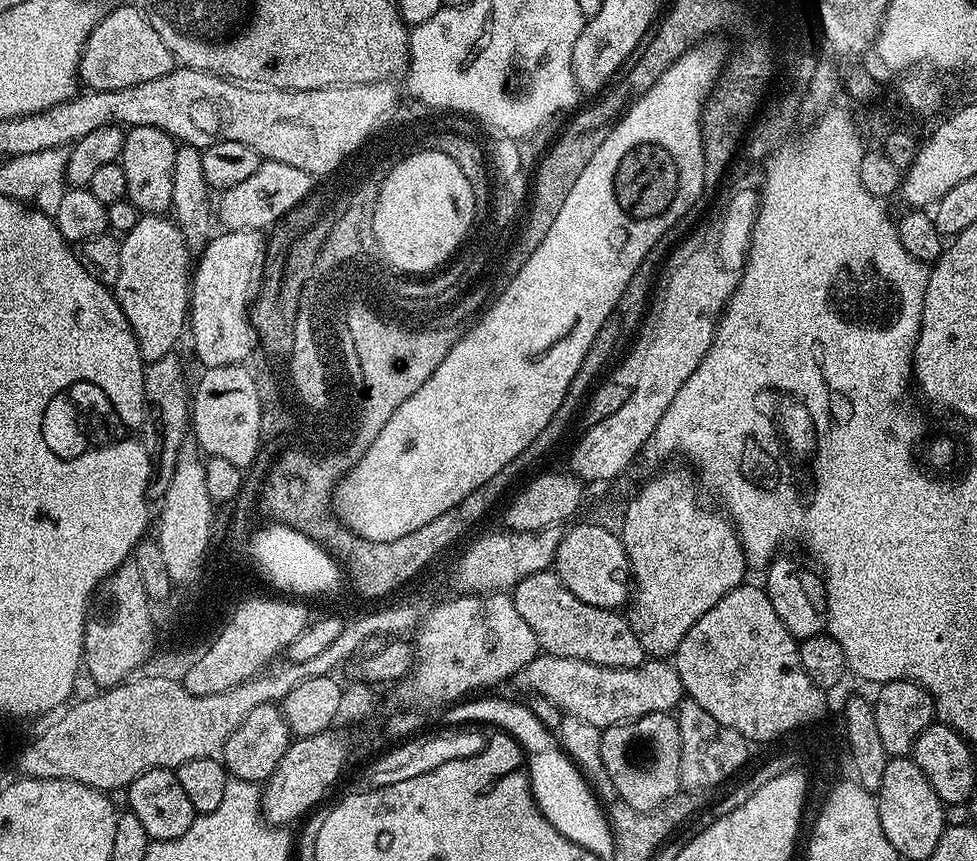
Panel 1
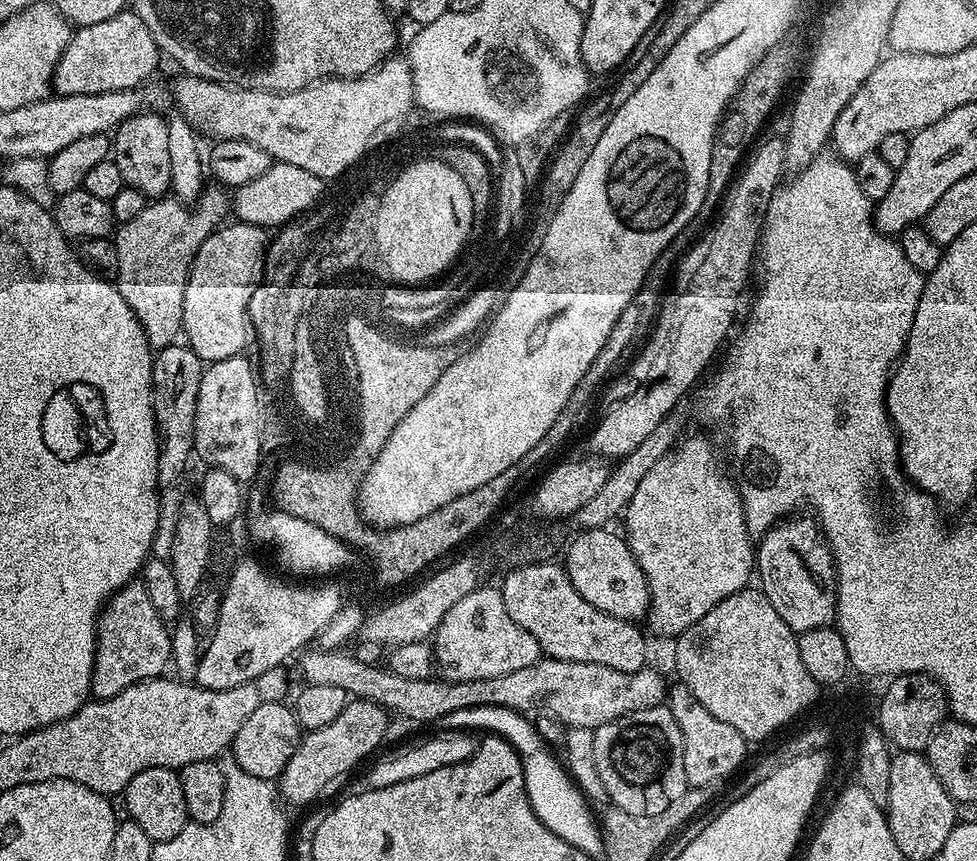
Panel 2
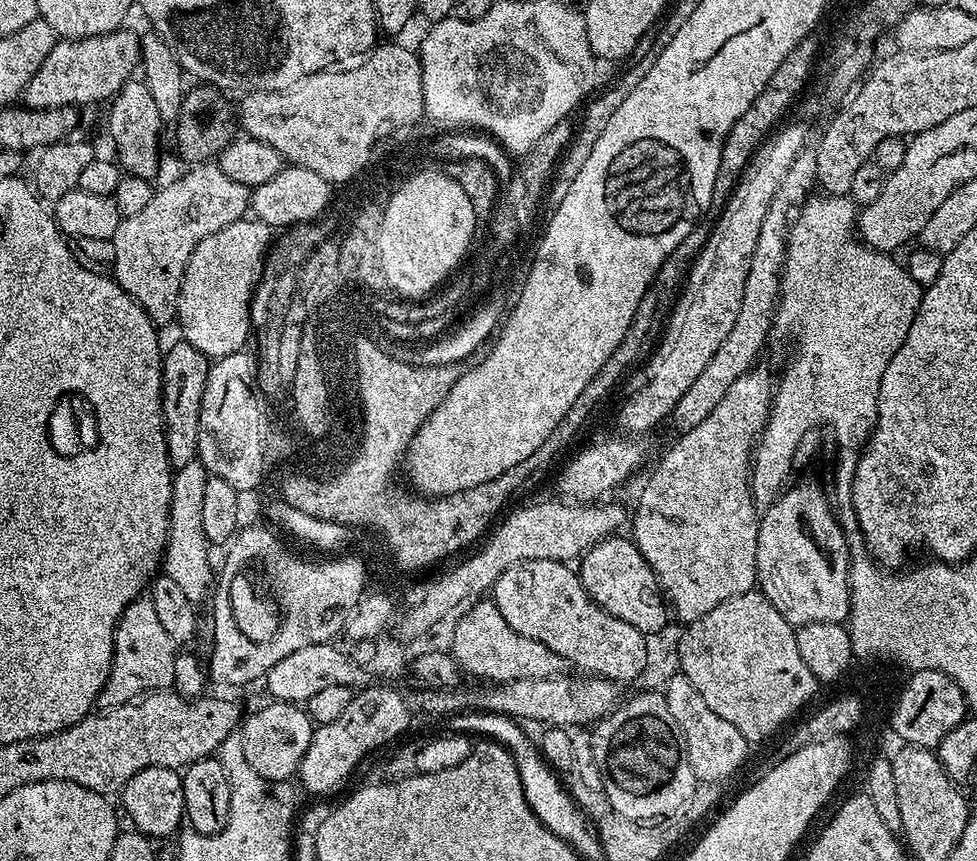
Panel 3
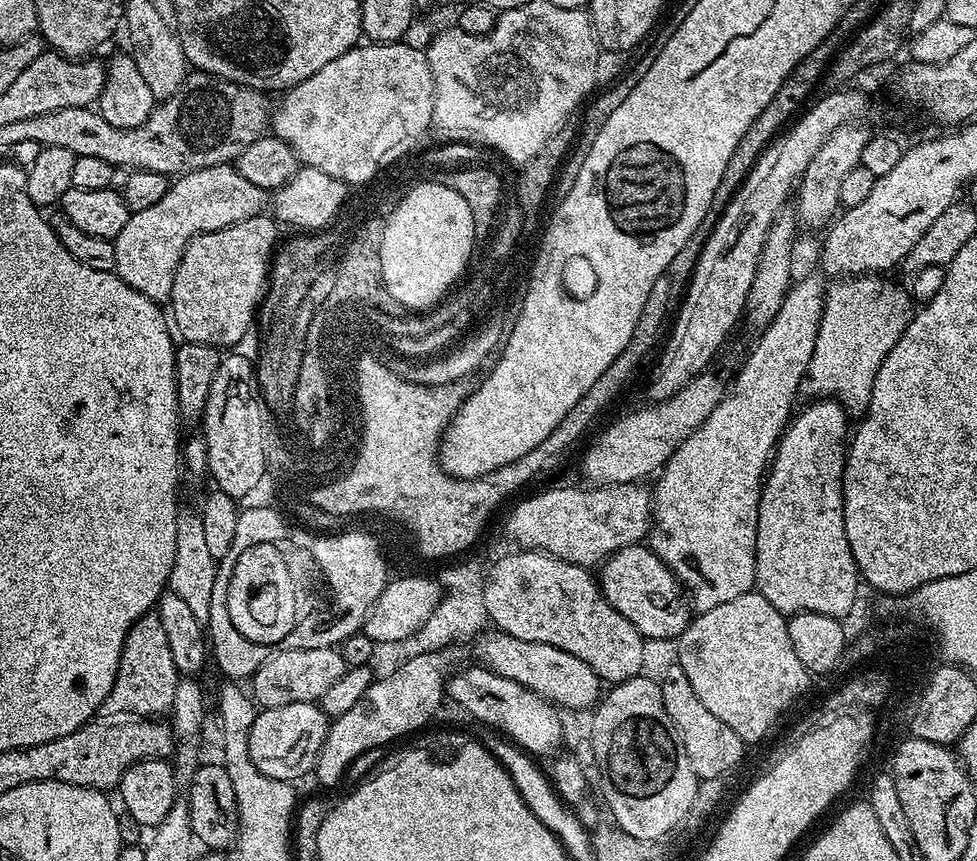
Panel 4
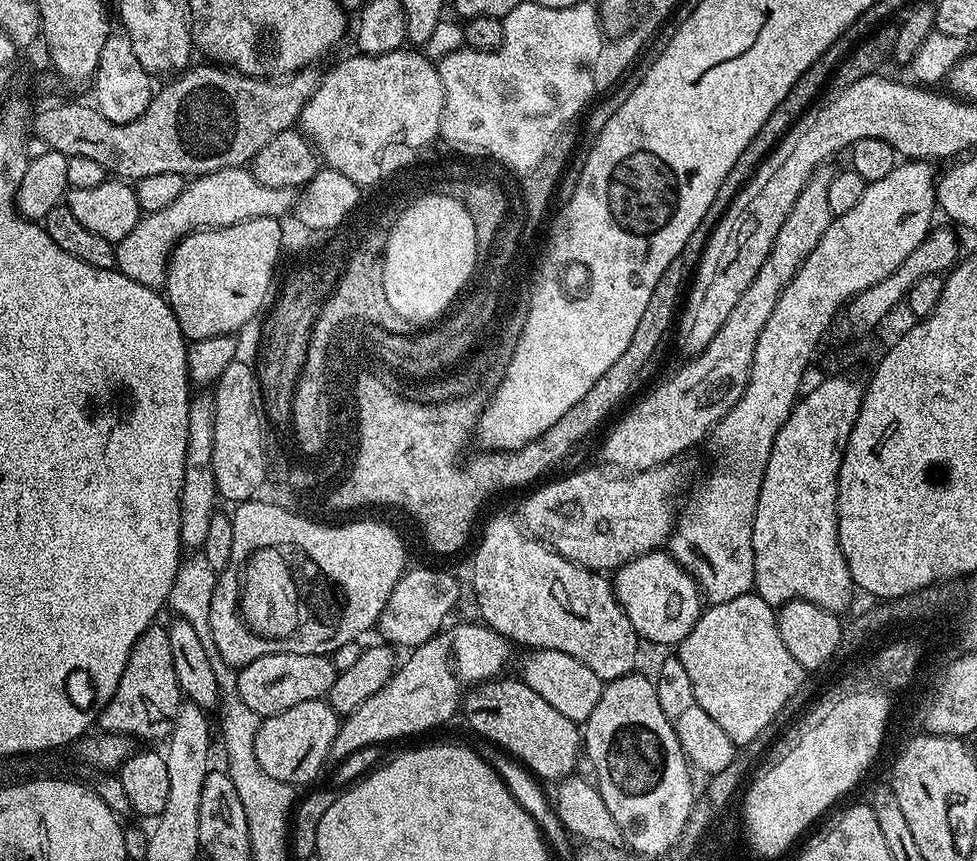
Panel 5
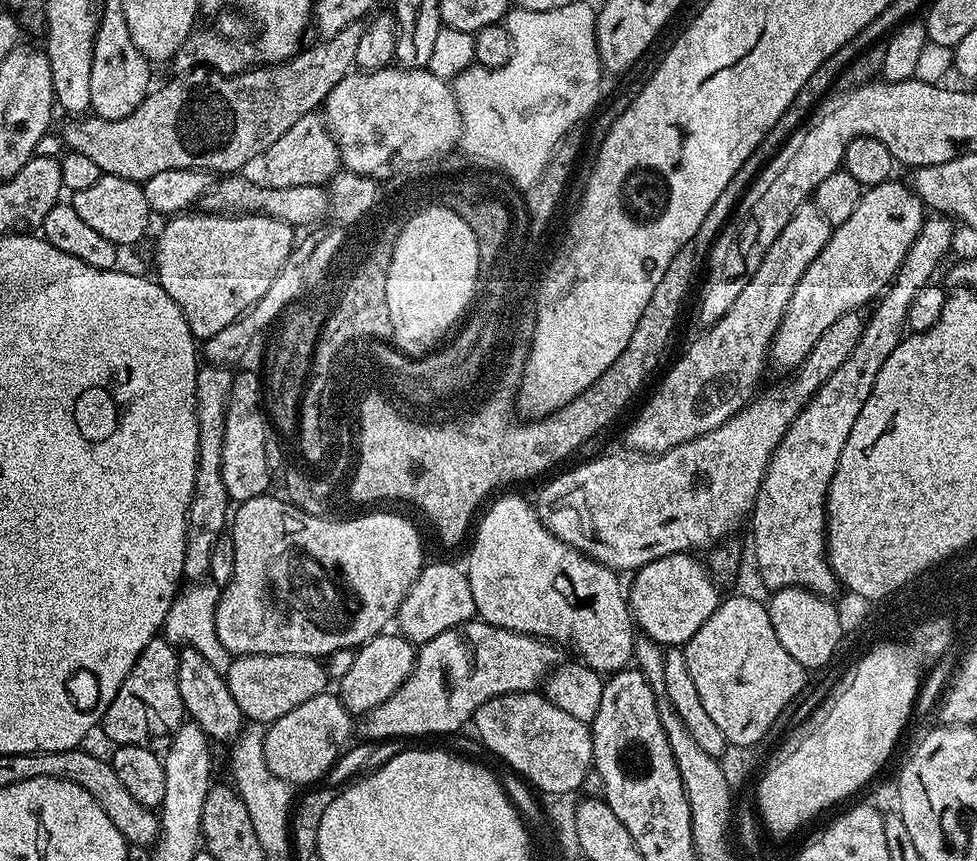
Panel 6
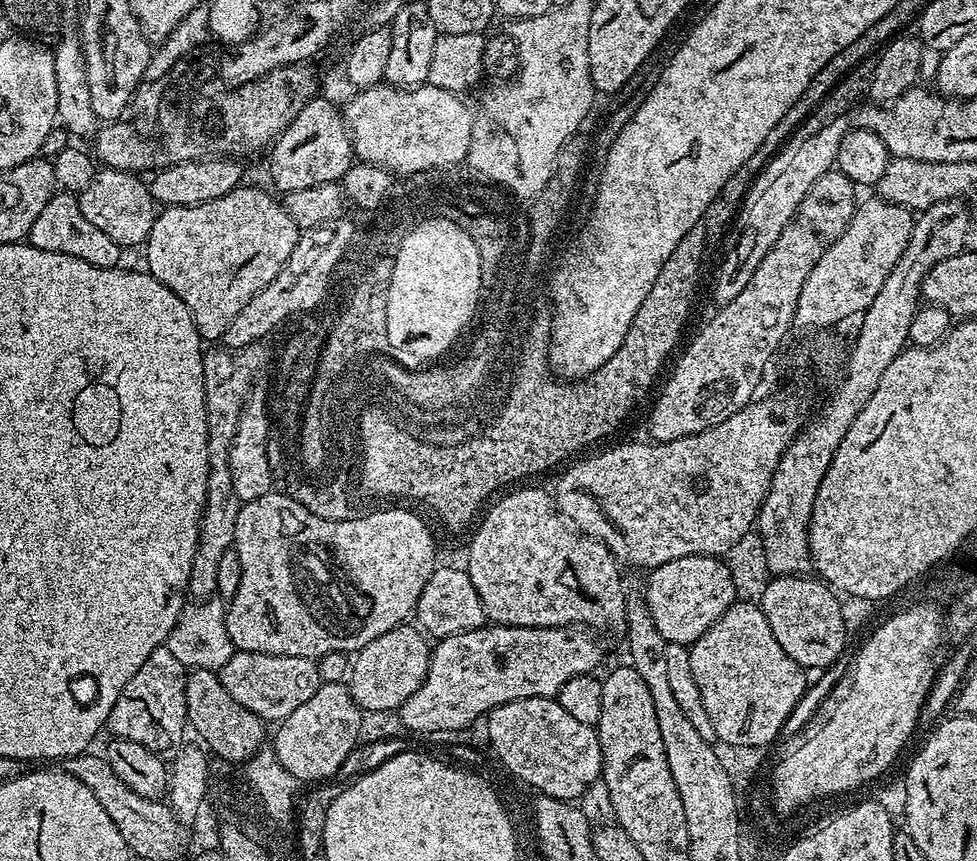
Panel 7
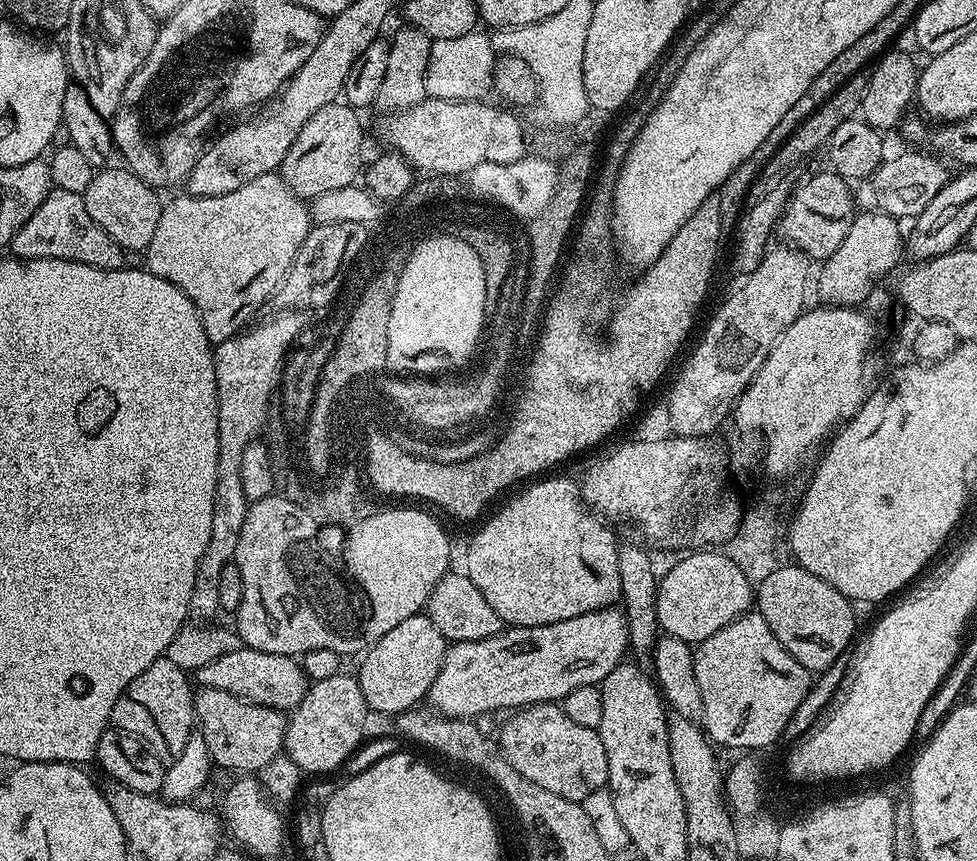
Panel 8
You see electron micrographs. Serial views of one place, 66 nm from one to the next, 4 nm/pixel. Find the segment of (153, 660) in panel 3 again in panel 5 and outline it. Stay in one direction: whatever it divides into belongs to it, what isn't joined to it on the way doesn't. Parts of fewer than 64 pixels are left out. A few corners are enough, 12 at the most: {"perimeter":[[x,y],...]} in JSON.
{"perimeter":[[168,629],[134,642],[104,732],[164,742],[182,693]]}

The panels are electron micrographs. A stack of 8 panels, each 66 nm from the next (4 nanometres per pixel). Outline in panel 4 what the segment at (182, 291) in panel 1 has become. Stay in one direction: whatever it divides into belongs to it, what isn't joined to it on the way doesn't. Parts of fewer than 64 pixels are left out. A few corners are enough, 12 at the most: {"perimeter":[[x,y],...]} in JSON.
{"perimeter":[[231,163],[177,175],[114,240],[115,273],[158,306],[195,236],[259,216]]}

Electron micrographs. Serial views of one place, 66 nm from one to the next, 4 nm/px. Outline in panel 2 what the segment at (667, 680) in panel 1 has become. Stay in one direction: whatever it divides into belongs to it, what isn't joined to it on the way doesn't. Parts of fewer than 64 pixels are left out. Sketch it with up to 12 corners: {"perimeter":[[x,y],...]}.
{"perimeter":[[348,650],[299,657],[339,686],[420,724],[502,706],[568,730],[664,704],[651,666],[542,658],[498,678],[402,678]]}

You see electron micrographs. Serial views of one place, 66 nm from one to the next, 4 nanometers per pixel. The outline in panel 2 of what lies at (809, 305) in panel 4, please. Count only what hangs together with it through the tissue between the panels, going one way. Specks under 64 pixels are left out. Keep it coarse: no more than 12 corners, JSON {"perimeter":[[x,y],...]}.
{"perimeter":[[681,439],[622,513],[646,624],[681,636],[749,587],[740,489]]}

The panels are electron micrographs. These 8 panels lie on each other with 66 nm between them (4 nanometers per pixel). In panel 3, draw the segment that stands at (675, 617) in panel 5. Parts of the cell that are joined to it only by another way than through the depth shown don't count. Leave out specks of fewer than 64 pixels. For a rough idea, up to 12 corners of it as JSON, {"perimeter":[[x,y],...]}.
{"perimeter":[[627,535],[578,561],[586,594],[640,632],[670,609],[654,570]]}

